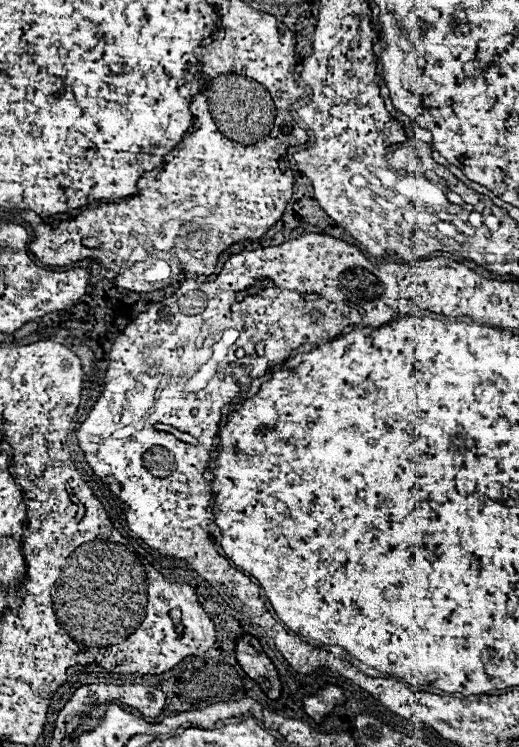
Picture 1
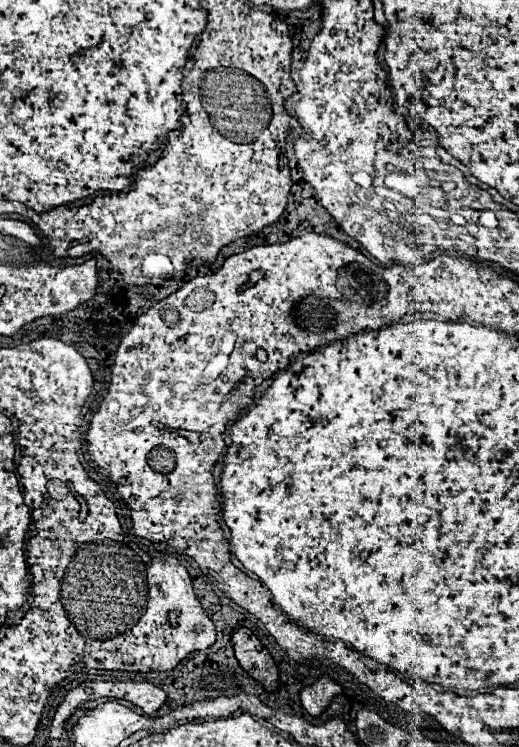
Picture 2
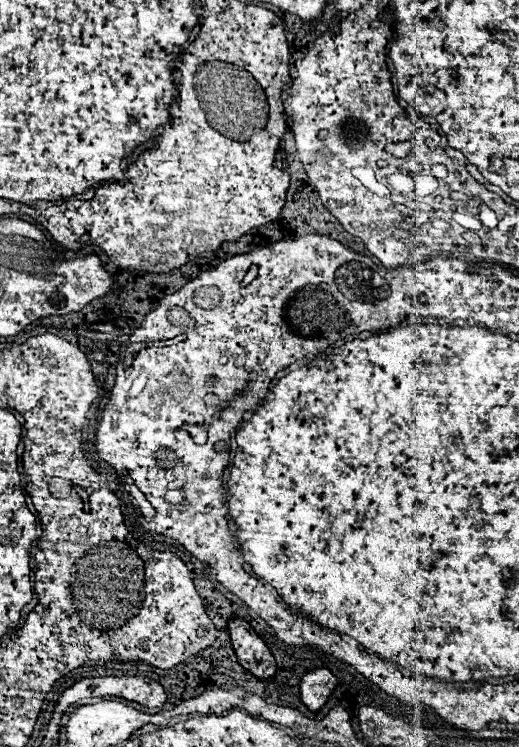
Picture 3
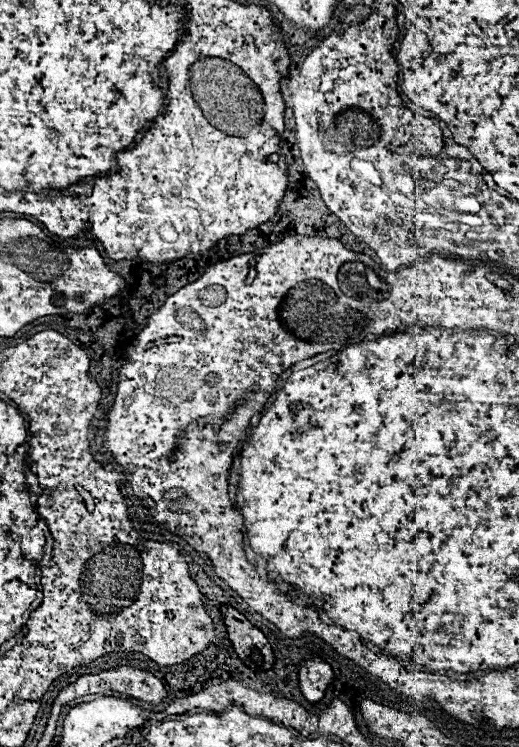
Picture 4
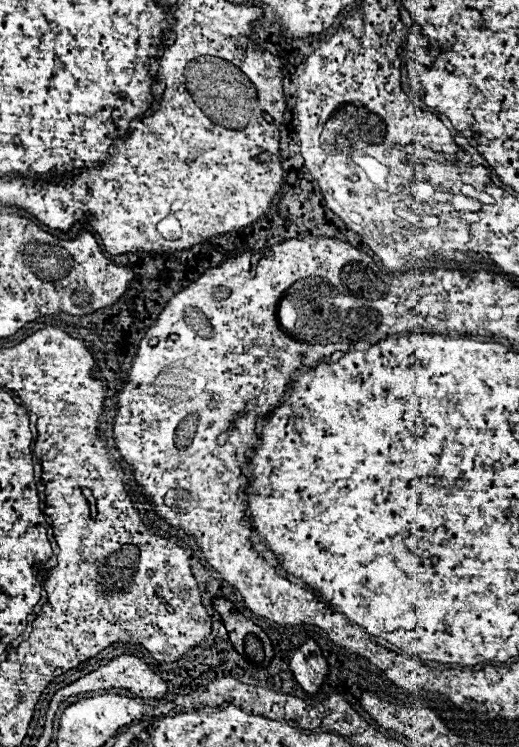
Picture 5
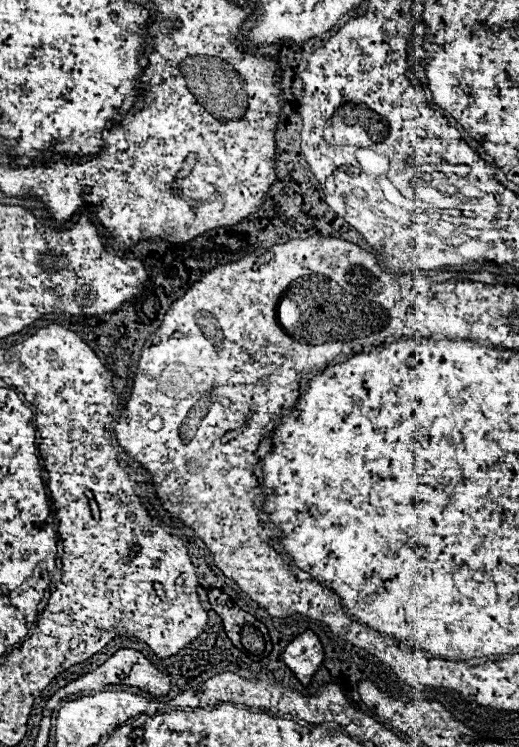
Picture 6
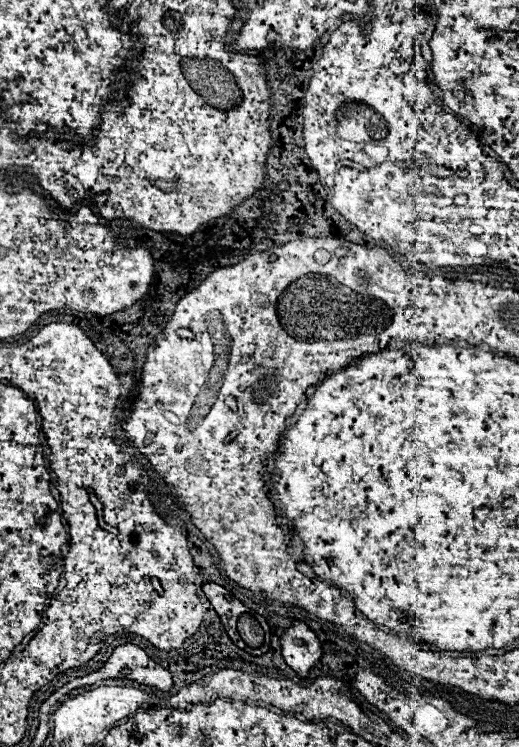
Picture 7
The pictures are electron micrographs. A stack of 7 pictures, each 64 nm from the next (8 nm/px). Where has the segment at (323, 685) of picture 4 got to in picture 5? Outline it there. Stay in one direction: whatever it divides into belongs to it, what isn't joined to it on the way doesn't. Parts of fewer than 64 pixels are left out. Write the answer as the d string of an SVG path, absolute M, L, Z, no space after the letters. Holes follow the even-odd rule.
M308 638L290 652L290 668L304 692L316 694L328 672L328 664L314 638Z

